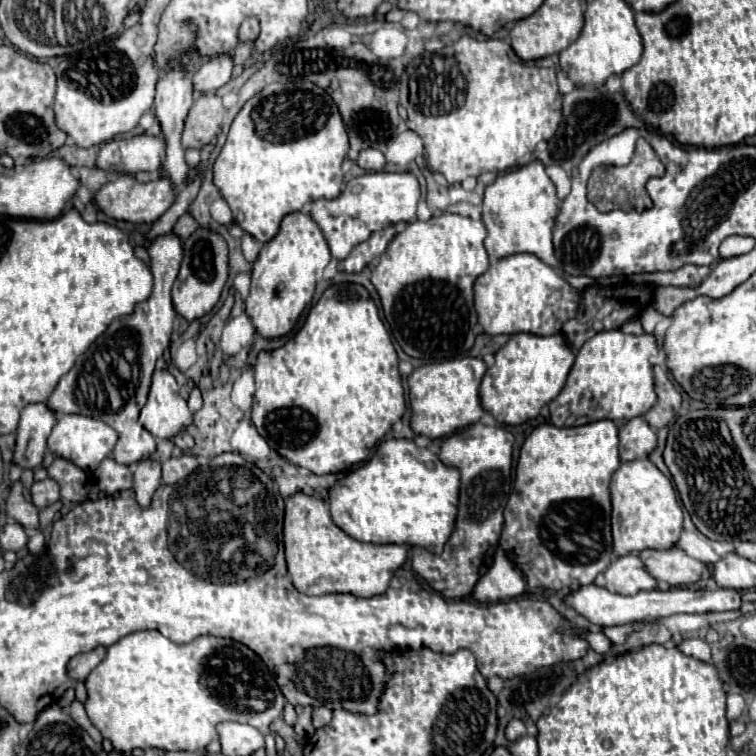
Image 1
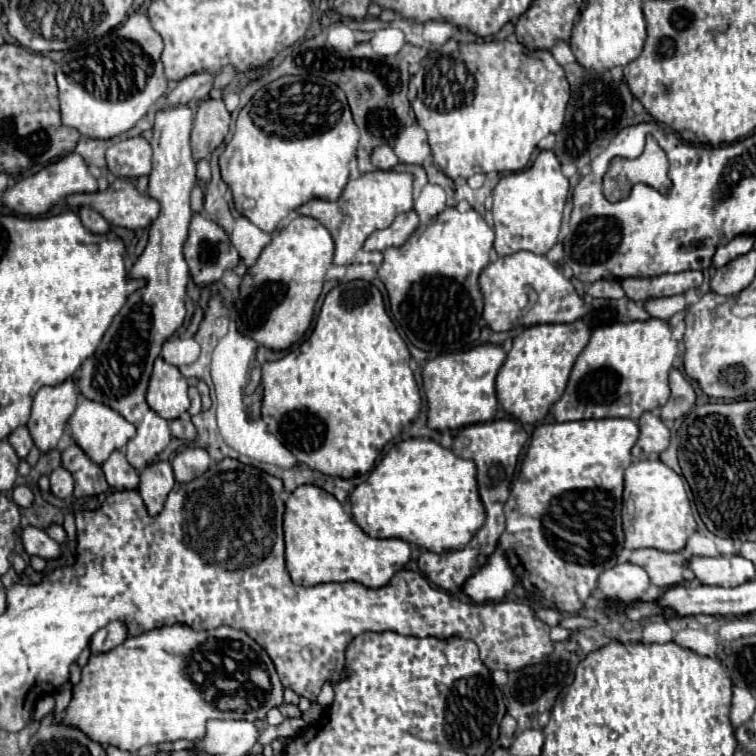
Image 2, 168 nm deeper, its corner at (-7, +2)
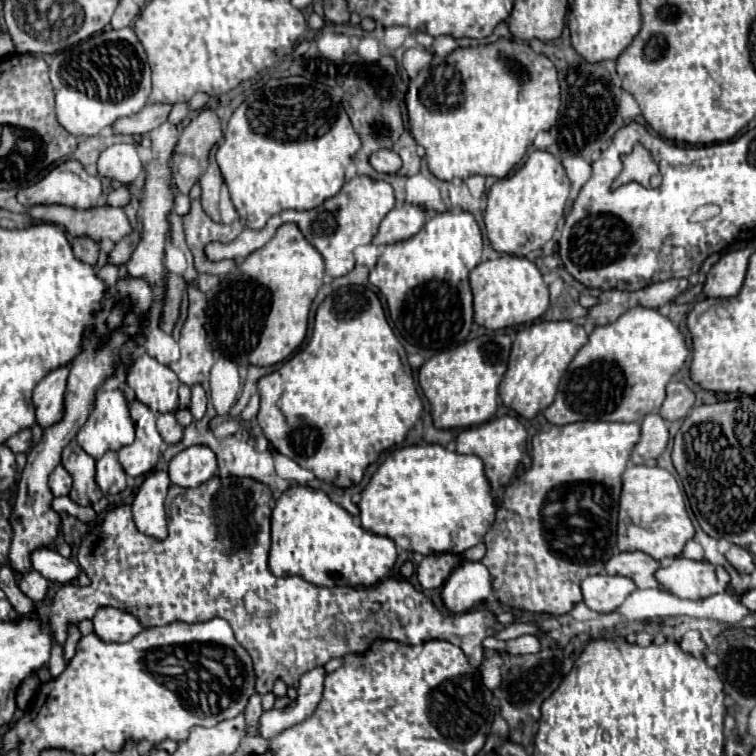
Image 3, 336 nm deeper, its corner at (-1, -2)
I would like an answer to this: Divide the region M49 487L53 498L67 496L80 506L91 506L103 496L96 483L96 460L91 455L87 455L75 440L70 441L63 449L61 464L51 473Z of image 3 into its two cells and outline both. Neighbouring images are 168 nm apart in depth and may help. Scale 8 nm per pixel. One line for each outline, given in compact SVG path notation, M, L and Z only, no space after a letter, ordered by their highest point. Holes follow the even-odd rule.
M70 441L61 455L61 465L72 476L72 488L67 496L80 506L91 506L103 496L96 483L96 460L80 448L78 442Z
M58 465L49 478L49 487L53 498L68 496L72 483L73 479L70 473L64 469L64 466Z

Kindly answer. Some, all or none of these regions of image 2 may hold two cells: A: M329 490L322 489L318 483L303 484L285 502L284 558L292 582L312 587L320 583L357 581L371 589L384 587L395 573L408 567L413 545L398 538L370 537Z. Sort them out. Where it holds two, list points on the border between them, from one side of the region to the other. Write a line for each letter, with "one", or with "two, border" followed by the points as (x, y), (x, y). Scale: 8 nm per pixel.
A: one

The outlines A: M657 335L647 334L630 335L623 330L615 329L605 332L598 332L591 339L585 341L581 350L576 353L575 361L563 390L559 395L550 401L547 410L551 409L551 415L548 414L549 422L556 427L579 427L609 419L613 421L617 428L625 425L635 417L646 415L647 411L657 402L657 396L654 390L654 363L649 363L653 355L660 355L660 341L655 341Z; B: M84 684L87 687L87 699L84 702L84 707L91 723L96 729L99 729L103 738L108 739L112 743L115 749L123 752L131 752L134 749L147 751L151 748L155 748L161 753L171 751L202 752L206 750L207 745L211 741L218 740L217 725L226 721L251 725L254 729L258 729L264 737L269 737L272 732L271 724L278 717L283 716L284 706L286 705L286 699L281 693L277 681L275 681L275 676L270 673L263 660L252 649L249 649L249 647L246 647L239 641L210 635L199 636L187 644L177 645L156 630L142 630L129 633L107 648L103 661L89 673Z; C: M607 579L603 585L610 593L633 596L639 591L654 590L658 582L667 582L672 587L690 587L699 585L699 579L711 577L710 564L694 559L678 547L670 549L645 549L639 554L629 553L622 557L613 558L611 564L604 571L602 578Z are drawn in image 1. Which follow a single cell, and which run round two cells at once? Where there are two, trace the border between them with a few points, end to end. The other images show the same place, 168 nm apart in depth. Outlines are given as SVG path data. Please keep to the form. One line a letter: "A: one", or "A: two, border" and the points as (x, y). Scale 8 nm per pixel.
A: one
B: one
C: two, border (639, 554), (638, 556), (644, 562), (646, 570), (657, 582)

